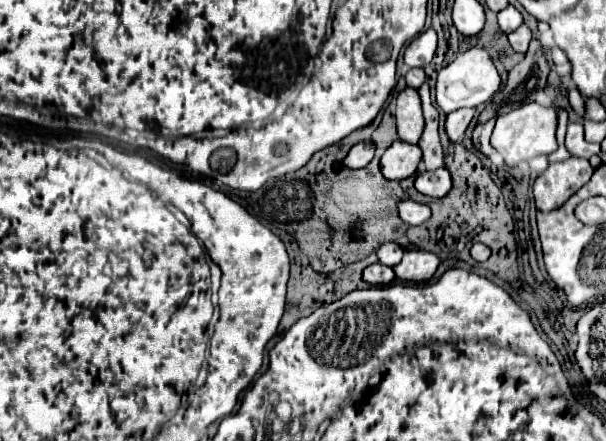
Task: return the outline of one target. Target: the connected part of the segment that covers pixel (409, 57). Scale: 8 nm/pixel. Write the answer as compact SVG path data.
M429 28L421 36L413 38L413 42L405 48L405 54L403 54L405 64L409 68L427 66L435 54L435 48L437 48L437 34L433 28Z

